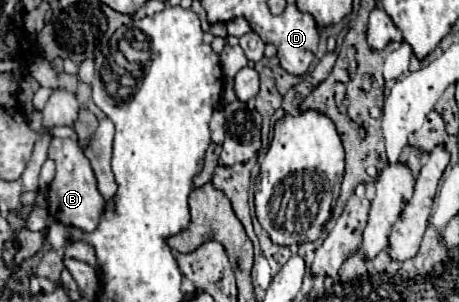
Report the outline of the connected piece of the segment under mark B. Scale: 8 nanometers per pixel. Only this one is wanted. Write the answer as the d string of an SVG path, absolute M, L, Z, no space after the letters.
M54 138L48 156L56 162L56 176L48 190L48 212L64 226L76 226L84 232L92 232L98 226L100 214L104 210L104 198L96 188L90 160L84 156L78 142L70 138Z

